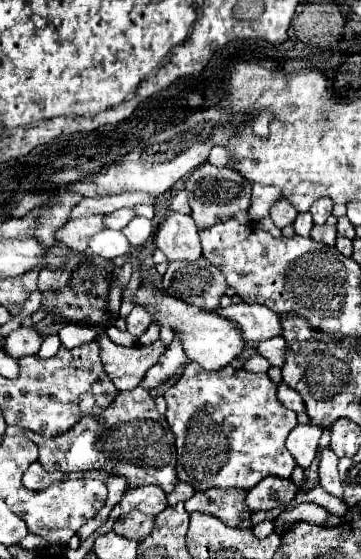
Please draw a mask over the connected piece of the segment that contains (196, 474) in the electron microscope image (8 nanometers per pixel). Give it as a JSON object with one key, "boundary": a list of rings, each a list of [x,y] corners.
{"boundary":[[[190,362],[184,366],[182,376],[164,394],[168,412],[166,420],[176,436],[178,452],[178,478],[202,492],[208,488],[242,488],[250,490],[266,476],[290,478],[296,460],[286,450],[286,436],[296,426],[296,412],[282,406],[276,396],[278,386],[268,378],[268,374],[254,374],[246,370],[236,370],[230,364],[208,372],[200,364]]]}

